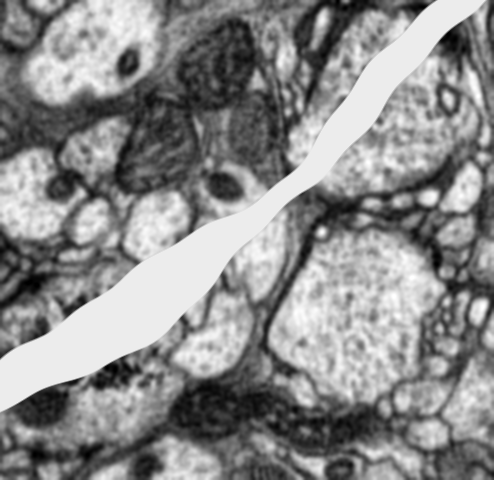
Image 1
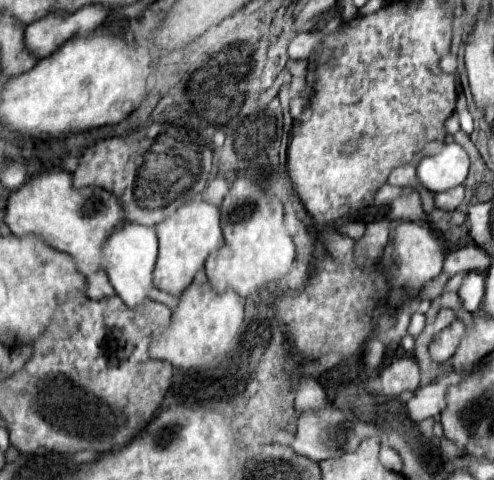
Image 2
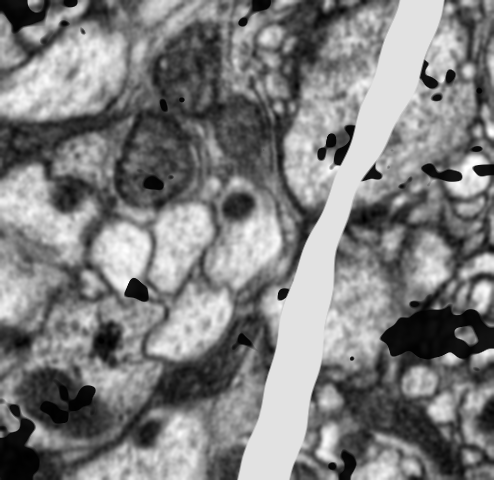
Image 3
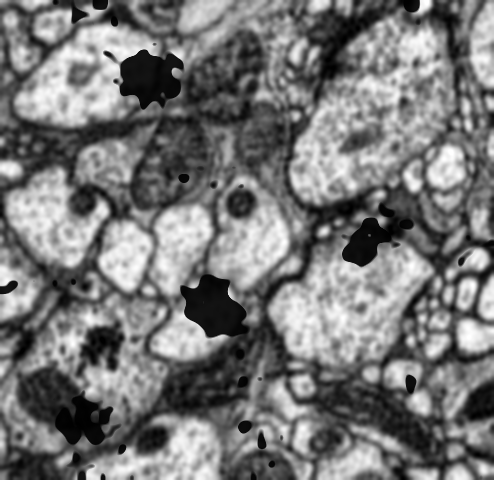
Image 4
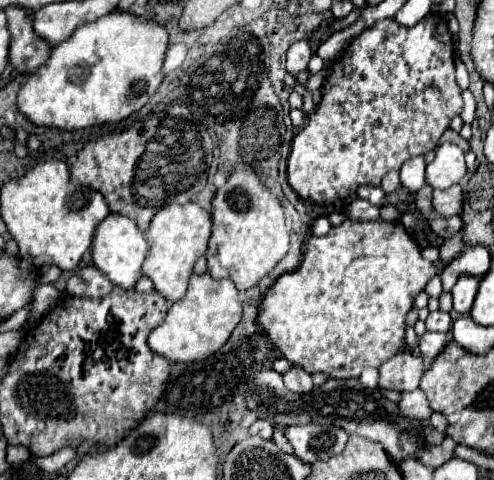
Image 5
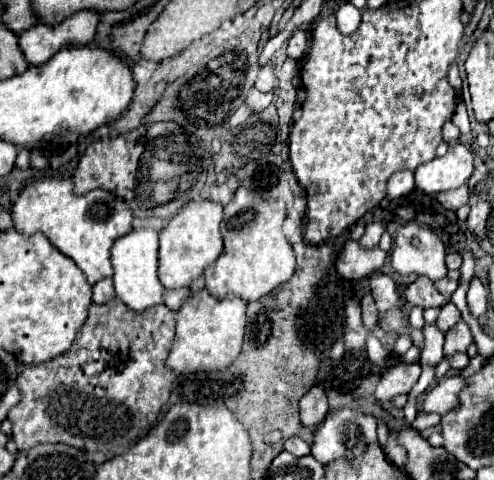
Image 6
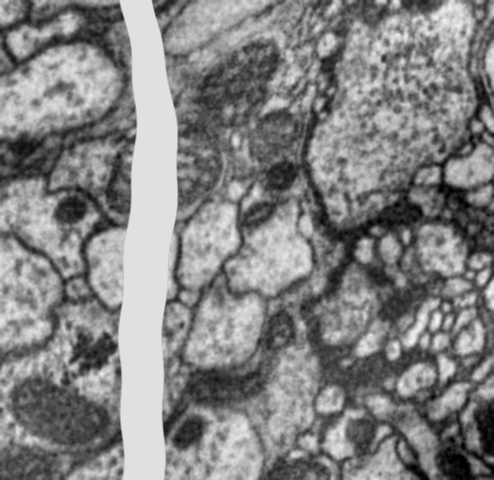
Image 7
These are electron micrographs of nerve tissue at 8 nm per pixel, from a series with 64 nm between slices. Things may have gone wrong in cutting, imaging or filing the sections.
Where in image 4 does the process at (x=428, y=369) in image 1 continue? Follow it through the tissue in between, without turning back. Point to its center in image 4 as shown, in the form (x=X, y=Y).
(x=439, y=344)

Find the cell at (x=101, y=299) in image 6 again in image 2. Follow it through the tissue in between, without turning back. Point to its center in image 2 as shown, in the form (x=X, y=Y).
(x=99, y=287)

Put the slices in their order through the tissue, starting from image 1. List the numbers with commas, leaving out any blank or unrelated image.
1, 5, 4, 3, 2, 7, 6

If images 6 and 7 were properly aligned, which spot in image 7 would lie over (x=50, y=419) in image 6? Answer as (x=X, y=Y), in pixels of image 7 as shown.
(x=24, y=420)

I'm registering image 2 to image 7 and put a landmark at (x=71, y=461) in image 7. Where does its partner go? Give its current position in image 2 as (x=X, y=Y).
(x=96, y=460)

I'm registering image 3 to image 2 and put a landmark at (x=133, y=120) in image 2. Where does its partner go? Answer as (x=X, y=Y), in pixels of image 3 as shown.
(x=111, y=112)

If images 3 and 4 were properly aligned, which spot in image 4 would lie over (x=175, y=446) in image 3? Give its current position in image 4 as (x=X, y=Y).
(x=193, y=452)

